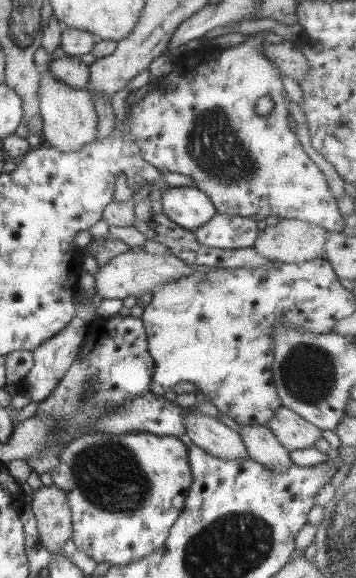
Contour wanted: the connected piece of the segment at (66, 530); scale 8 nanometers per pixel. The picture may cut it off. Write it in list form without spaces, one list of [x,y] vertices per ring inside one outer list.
[[[43,485],[34,491],[30,506],[37,521],[39,543],[49,552],[62,551],[73,533],[66,493],[57,486]]]

